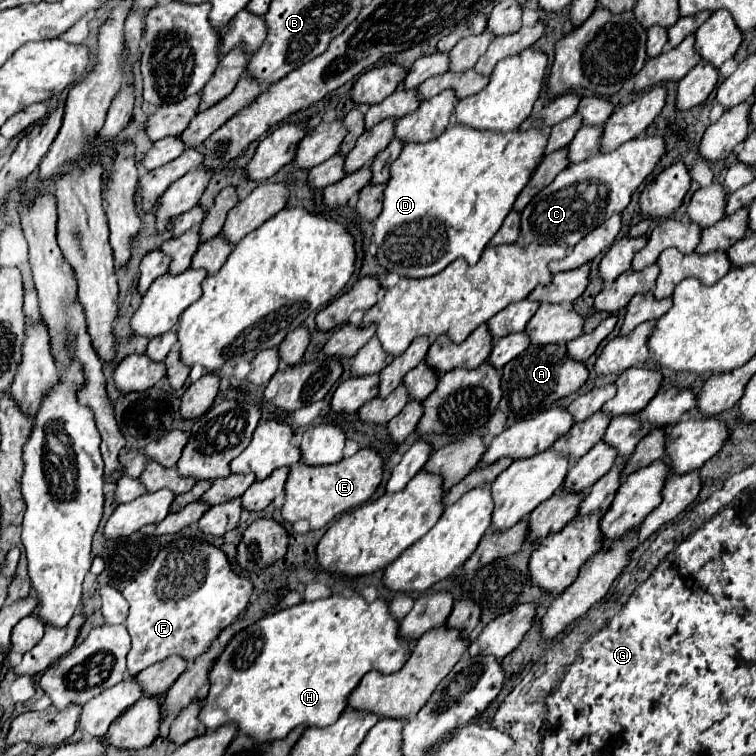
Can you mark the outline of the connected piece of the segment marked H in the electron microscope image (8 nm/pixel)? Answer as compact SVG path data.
M329 596L313 602L301 602L259 618L235 634L213 662L209 670L211 688L203 700L199 722L205 724L209 732L233 722L237 724L239 734L247 734L249 738L255 738L255 742L275 742L285 738L299 724L305 724L307 728L329 726L341 716L347 696L367 672L377 670L381 674L391 674L405 664L409 646L399 640L397 630L399 624L391 616L385 600L377 598L367 604L361 596Z

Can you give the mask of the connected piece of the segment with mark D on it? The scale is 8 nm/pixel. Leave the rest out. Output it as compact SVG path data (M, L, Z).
M455 124L431 142L407 144L389 168L391 176L383 190L383 210L373 220L373 244L377 246L375 256L379 266L401 278L429 278L447 268L455 258L465 258L467 264L475 264L511 212L531 172L537 168L547 134L549 128L497 134Z

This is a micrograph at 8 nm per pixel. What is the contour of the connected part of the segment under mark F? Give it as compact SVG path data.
M173 540L157 554L147 570L123 590L123 598L129 602L127 630L133 638L127 654L127 674L135 676L139 670L171 654L193 662L199 654L205 654L219 632L231 626L247 608L251 592L251 582L231 570L227 556L219 548L201 540Z

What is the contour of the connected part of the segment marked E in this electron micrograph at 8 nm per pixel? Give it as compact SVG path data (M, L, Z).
M363 448L357 454L327 466L303 466L299 461L289 467L285 482L285 504L281 508L283 520L287 524L295 524L297 520L309 520L311 530L319 530L327 526L335 516L365 504L377 490L381 478L383 460L377 452L369 448Z

